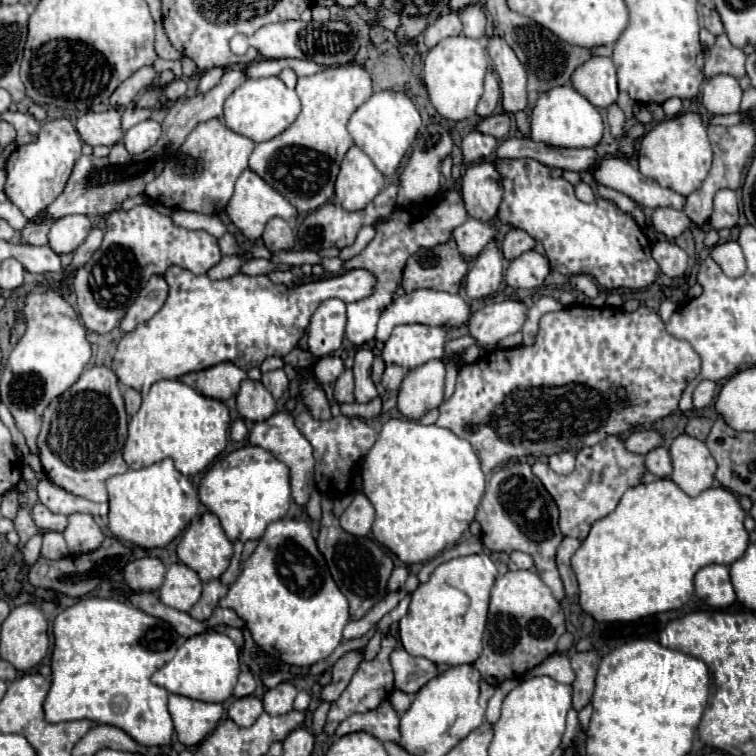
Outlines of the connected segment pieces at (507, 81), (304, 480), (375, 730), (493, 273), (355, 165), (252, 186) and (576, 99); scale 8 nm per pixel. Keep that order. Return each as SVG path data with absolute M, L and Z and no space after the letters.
M488 38L488 54L500 76L502 110L508 114L526 110L528 106L526 70L516 58L514 50L502 38Z
M276 412L268 420L254 424L250 430L250 444L260 446L268 452L272 452L280 462L284 462L290 468L292 476L292 498L300 508L306 508L310 494L312 494L312 474L314 474L314 458L312 458L312 446L310 442L298 432L294 426L294 418L290 412Z
M382 700L380 706L374 708L372 712L352 714L348 720L344 720L336 730L336 738L352 732L368 732L382 742L386 740L398 742L400 740L398 728L400 728L400 714L394 710L394 706L388 700Z
M490 240L480 256L472 262L466 276L466 294L468 298L488 298L496 294L502 282L502 252L496 246L496 240Z
M352 146L340 166L334 200L346 210L362 210L370 200L374 200L384 184L384 174L358 146Z
M244 170L240 174L240 178L236 180L236 188L234 188L234 194L226 206L226 214L228 214L230 222L244 234L246 240L258 240L264 232L266 222L274 216L280 216L284 220L298 216L296 208L282 194L278 194L272 186L268 186L258 174L254 174L252 170Z
M570 84L544 92L544 96L540 96L540 100L532 110L530 138L536 142L544 142L550 146L564 146L564 148L594 148L600 142L602 132L604 124L596 106L592 106Z

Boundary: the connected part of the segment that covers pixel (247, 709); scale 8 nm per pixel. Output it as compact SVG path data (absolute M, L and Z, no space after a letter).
M246 696L234 700L234 704L228 708L228 716L238 724L238 726L252 726L256 718L262 714L262 702L258 698Z

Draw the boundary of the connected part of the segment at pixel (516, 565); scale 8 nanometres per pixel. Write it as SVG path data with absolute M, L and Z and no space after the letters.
M512 552L510 560L508 560L508 568L510 570L530 570L534 566L532 558L524 552Z

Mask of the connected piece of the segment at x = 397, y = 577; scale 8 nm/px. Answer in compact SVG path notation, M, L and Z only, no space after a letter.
M402 566L402 568L394 568L394 572L392 572L390 580L388 580L388 594L400 590L400 588L404 586L406 578L408 578L408 570L406 570L404 566Z

